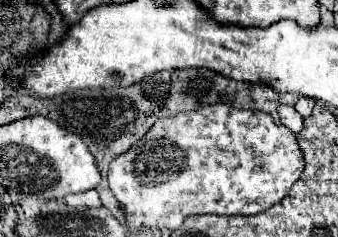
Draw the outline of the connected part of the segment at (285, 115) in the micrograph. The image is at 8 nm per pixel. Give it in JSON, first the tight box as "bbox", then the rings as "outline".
{"bbox":[278,104,302,132],"outline":[[[292,104],[280,106],[280,108],[278,108],[278,118],[280,118],[280,122],[282,122],[286,128],[290,128],[292,132],[300,132],[300,130],[302,130],[302,116],[294,110]]]}

